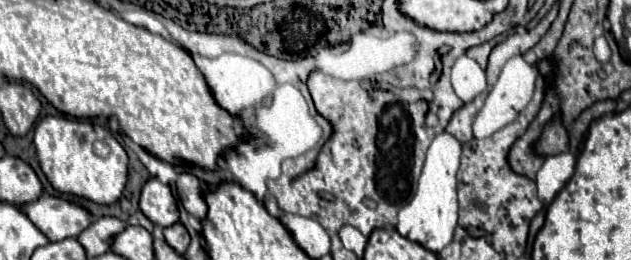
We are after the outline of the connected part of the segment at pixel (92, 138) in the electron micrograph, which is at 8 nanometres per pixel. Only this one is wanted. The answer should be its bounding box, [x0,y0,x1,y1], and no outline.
[35,115,127,205]

